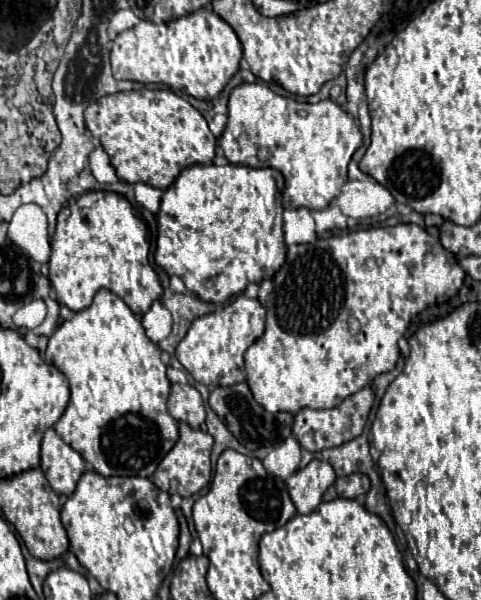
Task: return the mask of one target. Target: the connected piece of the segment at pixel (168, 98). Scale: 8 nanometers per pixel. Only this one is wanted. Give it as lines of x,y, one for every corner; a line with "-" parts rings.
131,90
103,96
85,108
85,126
101,142
119,180
145,182
159,190
173,184
181,170
193,164
211,164
217,140
207,120
171,90

